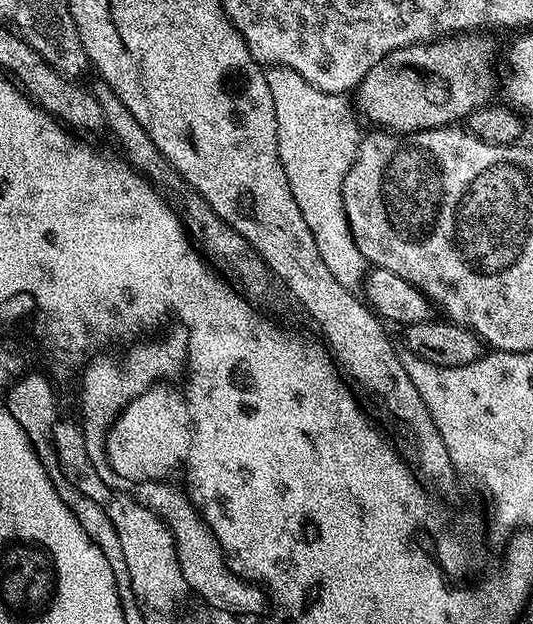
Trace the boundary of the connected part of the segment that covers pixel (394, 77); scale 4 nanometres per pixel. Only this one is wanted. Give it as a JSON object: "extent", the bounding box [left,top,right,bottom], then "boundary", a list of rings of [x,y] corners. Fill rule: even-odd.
{"extent":[356,32,494,134],"boundary":[[[463,32],[388,52],[384,60],[368,68],[356,87],[356,102],[364,118],[366,113],[367,120],[378,125],[375,127],[395,134],[414,134],[417,130],[431,130],[469,118],[471,112],[493,99],[490,97],[494,94],[494,42],[490,36],[486,32]]]}

